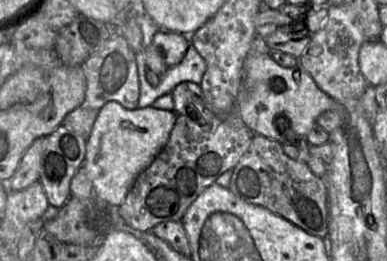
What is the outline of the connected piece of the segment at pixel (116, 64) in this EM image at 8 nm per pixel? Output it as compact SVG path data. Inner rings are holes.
M114 35L81 65L86 78L86 95L83 103L68 113L62 124L87 140L101 108L109 101L116 101L124 108L138 108L139 79L136 56L122 35Z

